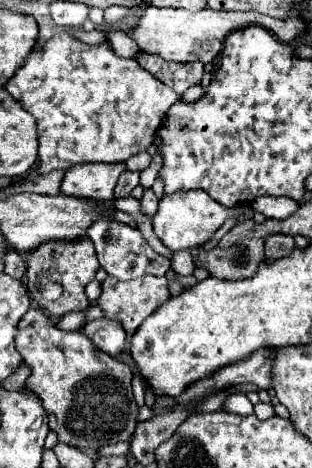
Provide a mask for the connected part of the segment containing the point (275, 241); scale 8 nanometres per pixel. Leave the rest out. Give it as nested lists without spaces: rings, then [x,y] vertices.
[[[270,234],[264,238],[264,254],[266,258],[282,258],[292,254],[294,250],[294,238],[286,234]]]

